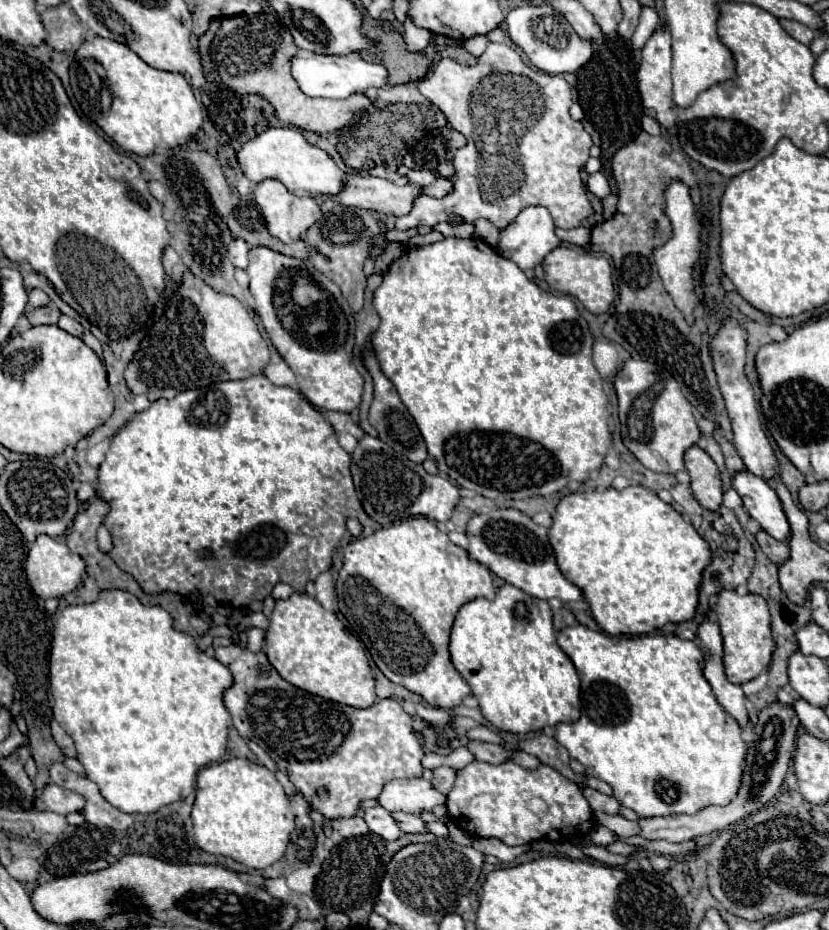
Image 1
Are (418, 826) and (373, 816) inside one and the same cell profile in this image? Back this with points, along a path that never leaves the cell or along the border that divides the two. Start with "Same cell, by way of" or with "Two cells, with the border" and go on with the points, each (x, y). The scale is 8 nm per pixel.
Two cells, with the border (391, 812), (391, 816), (396, 820), (396, 823), (399, 825), (399, 828), (403, 832)

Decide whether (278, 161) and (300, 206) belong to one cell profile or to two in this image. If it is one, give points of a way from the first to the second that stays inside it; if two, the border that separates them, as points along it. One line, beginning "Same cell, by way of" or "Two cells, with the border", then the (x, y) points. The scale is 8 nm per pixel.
Two cells, with the border (252, 185), (257, 185), (266, 179), (277, 179), (292, 195), (318, 199)

